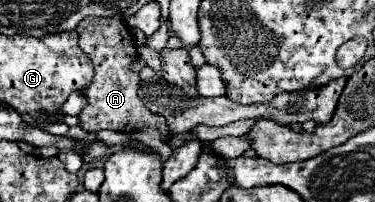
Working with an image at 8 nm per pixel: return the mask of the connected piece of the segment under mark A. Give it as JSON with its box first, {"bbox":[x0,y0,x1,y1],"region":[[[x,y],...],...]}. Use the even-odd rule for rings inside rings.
{"bbox":[75,16,169,142],"region":[[[87,16],[75,28],[79,32],[81,50],[93,60],[95,76],[87,88],[87,106],[81,110],[81,128],[87,132],[97,132],[103,128],[111,128],[117,132],[135,132],[143,128],[159,130],[163,142],[169,140],[169,124],[163,116],[153,114],[139,98],[139,72],[131,70],[131,64],[137,60],[137,44],[129,28],[123,24],[121,16],[113,18],[97,18]]]}

